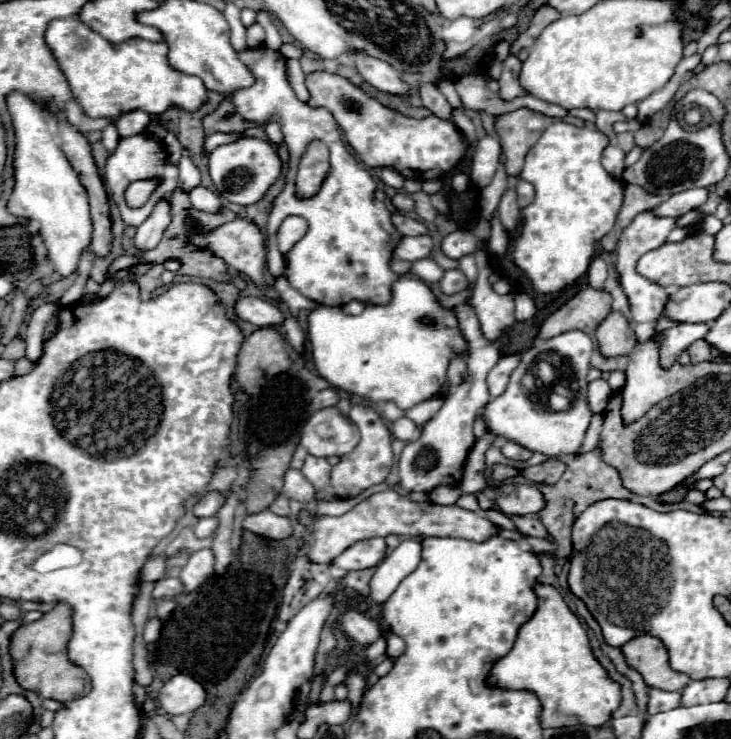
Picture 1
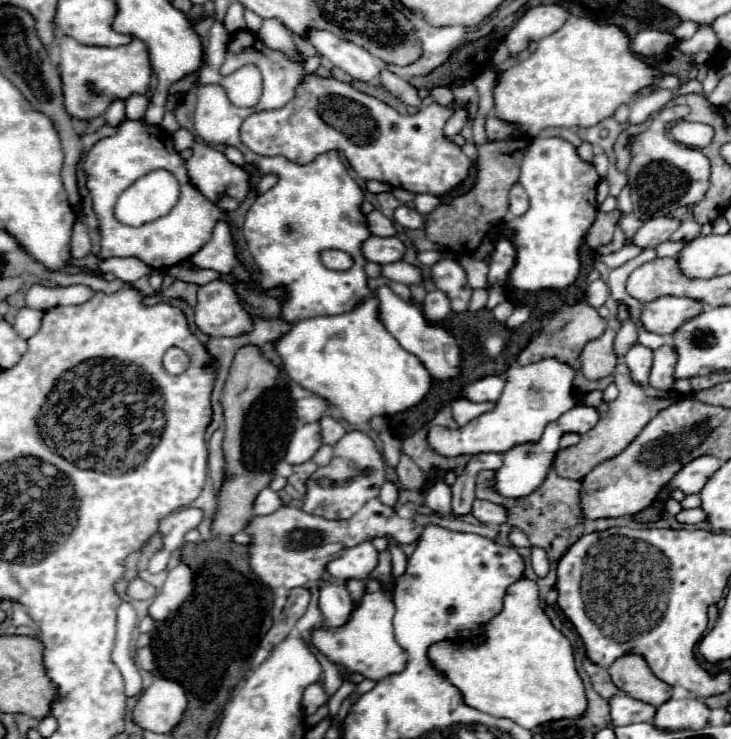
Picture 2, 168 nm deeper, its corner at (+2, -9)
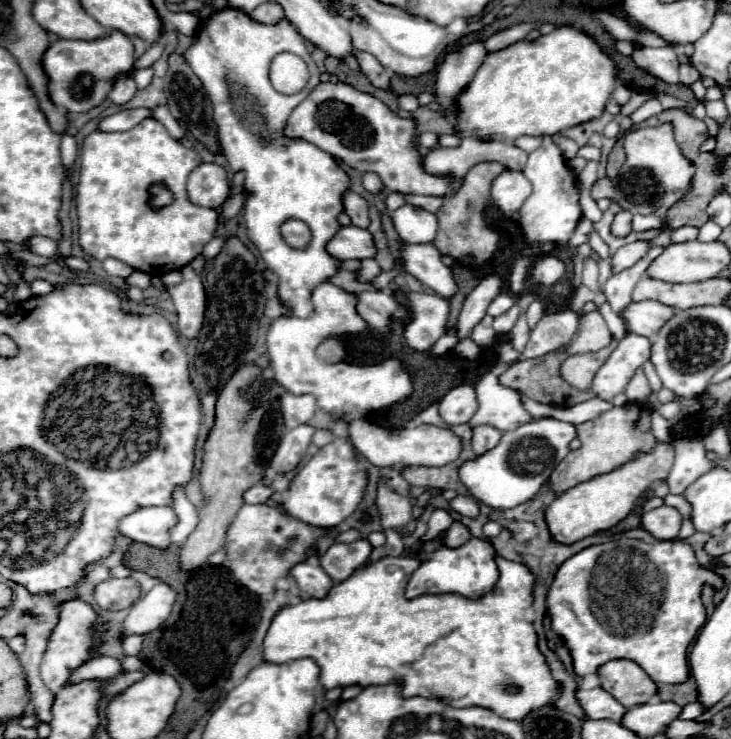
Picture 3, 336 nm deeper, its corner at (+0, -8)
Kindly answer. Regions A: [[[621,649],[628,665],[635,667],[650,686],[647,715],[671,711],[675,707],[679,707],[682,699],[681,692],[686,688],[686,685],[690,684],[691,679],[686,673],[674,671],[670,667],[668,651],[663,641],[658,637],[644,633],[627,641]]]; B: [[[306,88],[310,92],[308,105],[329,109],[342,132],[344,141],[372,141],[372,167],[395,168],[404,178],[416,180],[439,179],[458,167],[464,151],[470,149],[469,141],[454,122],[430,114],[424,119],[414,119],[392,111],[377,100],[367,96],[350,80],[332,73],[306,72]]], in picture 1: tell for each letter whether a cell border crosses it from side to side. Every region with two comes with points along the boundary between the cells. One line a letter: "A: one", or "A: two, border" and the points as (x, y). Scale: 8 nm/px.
A: two, border (650, 688), (662, 688), (664, 690), (677, 690), (680, 692)
B: one

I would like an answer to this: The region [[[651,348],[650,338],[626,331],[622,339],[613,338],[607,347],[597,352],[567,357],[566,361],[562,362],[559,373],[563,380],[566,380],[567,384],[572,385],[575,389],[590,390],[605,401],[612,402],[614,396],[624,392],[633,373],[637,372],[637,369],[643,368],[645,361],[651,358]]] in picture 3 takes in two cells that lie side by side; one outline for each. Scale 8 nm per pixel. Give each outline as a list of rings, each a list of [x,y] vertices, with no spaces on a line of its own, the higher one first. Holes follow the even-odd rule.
[[[626,331],[624,337],[617,340],[617,346],[608,360],[595,374],[590,392],[612,402],[614,396],[624,392],[633,373],[643,368],[645,361],[651,358],[651,348],[650,338]]]
[[[616,338],[607,345],[607,347],[597,352],[576,354],[567,357],[562,362],[559,373],[567,384],[572,385],[575,389],[589,390],[594,376],[608,360],[614,348],[617,346]]]

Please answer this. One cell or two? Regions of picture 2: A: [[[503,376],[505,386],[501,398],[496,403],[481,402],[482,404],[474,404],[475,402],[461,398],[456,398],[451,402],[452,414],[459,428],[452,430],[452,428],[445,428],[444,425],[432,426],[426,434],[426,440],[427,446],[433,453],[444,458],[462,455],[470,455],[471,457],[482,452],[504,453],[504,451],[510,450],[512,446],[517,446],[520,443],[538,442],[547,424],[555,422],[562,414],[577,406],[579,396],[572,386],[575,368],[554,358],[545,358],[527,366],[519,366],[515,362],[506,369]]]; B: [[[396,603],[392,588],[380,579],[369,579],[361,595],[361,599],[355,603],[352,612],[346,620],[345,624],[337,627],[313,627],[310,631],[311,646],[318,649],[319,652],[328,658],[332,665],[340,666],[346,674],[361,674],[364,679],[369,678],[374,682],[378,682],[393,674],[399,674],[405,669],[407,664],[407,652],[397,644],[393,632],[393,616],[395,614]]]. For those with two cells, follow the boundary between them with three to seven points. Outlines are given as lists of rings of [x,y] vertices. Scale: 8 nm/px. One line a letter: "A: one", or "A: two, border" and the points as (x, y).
A: two, border (495, 403), (492, 409), (476, 416), (459, 427)
B: one

